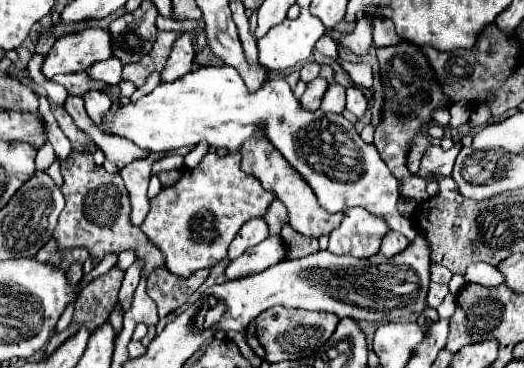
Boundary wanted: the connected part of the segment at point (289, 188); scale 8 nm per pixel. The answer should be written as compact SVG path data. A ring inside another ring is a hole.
M250 139L250 143L242 145L242 169L254 177L258 177L262 181L262 187L270 193L276 195L276 199L280 199L286 209L288 209L288 217L290 217L290 225L292 229L296 229L298 233L302 233L304 237L314 237L320 239L322 235L330 235L342 221L344 211L340 213L328 213L324 211L318 201L314 199L314 193L310 191L308 183L298 175L298 171L294 171L286 159L282 159L280 151L272 147L272 143L266 143L266 139Z

